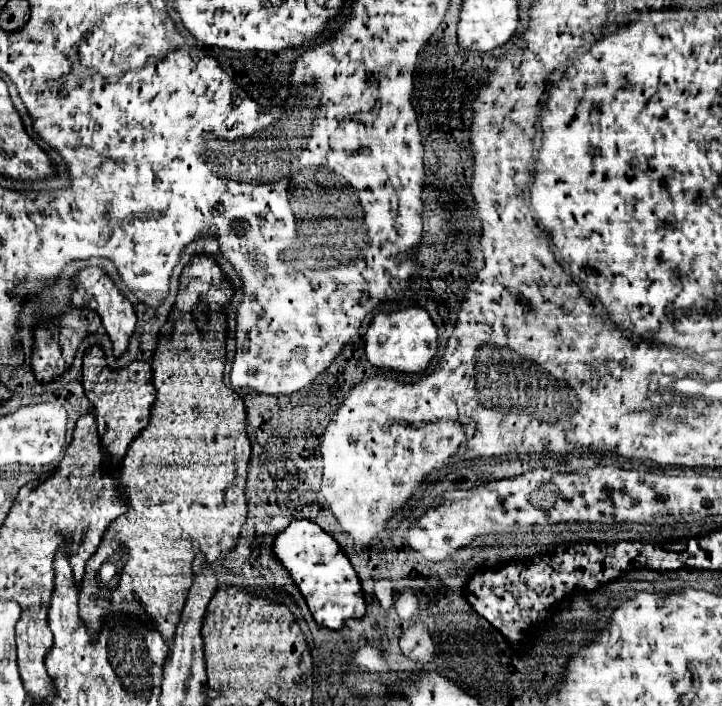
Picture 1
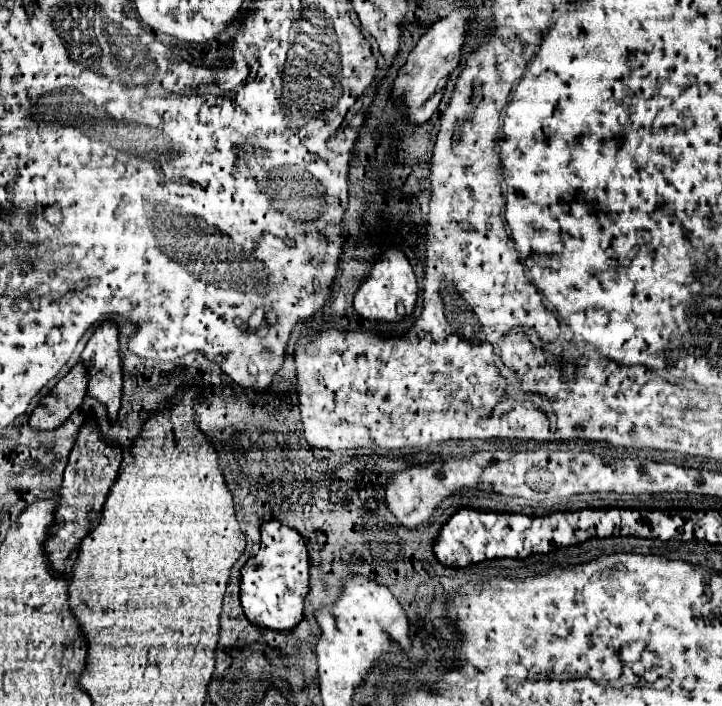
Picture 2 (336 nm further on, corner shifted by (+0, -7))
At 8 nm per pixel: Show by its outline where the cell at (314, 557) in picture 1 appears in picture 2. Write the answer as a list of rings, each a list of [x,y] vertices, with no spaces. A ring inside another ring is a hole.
[[[279,521],[263,523],[261,549],[241,569],[241,605],[247,619],[255,625],[277,631],[295,629],[299,621],[303,621],[305,597],[311,581],[309,569],[311,559],[301,533]]]

